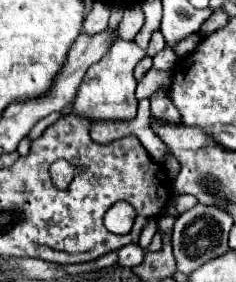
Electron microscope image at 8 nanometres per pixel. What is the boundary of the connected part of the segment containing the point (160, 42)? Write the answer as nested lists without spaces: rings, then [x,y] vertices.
[[[154,31],[152,37],[150,37],[150,45],[148,45],[148,49],[146,49],[146,55],[154,57],[154,55],[156,55],[158,51],[162,51],[164,47],[166,47],[166,41],[164,41],[162,33],[160,33],[160,31]]]

